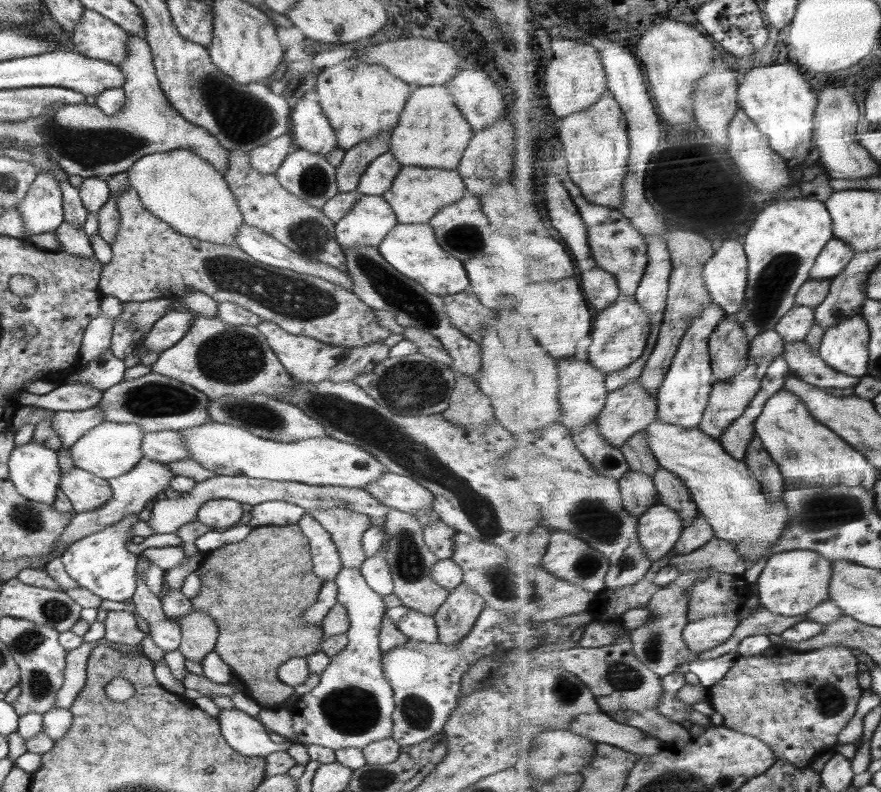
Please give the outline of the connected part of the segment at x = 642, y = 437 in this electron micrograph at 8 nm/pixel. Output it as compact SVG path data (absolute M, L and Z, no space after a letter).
M647 432L635 434L622 449L634 471L654 477L661 468L660 461L648 444Z

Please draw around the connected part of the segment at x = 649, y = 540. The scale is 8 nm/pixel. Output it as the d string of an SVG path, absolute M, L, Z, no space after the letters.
M661 501L640 519L640 542L653 562L669 556L685 531L683 516Z

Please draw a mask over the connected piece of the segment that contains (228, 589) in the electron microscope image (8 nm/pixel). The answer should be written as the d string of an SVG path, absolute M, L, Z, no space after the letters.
M297 524L260 526L240 542L205 552L201 560L203 570L221 572L221 579L212 575L198 578L200 592L191 600L193 610L204 612L217 624L219 635L213 651L230 666L245 686L244 692L261 707L282 707L289 696L296 694L293 686L278 680L280 665L291 658L316 653L320 648L323 630L304 621L304 610L317 601L324 582L313 573L308 541Z

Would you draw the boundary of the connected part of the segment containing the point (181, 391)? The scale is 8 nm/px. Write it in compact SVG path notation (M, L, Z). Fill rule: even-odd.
M156 373L146 374L144 377L134 380L122 380L119 384L112 386L103 391L100 403L96 408L100 412L104 412L104 421L112 423L136 423L145 433L156 432L160 430L184 430L193 426L200 426L210 422L208 416L208 398L199 390L192 388L188 384L183 384L177 379L169 378L168 376L158 375Z

